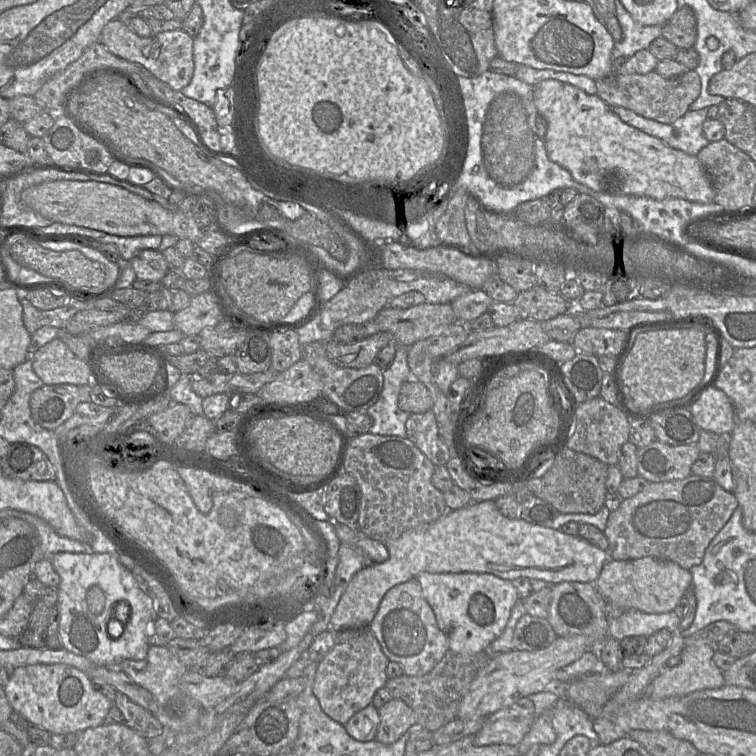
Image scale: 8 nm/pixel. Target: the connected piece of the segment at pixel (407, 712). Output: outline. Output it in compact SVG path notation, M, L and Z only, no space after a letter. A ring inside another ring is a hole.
M393 698L378 711L380 722L375 740L384 745L395 743L417 723L416 713L401 699Z

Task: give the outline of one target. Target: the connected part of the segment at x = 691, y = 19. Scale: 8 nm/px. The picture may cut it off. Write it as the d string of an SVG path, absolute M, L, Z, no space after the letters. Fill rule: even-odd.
M688 6L680 7L662 28L662 37L679 49L694 47L697 35L697 17Z

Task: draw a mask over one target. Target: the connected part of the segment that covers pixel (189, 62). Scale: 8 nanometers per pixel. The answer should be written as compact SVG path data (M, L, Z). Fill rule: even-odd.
M115 18L104 26L100 42L112 54L142 65L174 90L181 91L192 80L194 74L193 37L183 29L164 31L145 38L133 32L127 22Z

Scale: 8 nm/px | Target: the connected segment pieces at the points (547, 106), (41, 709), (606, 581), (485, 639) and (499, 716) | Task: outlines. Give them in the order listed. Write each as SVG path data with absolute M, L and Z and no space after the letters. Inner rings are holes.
M549 79L533 87L533 100L538 113L547 122L545 145L549 159L567 169L577 182L610 195L657 200L681 198L702 204L714 202L712 180L697 156L676 150L657 137L624 123L598 95L588 95L571 84Z
M34 664L16 667L7 685L5 695L14 712L51 734L79 733L104 723L113 705L93 687L89 676L67 664Z
M643 557L639 559L633 559L633 560L614 560L614 559L608 559L605 564L603 565L603 568L601 570L601 573L594 583L598 593L605 599L606 604L608 606L608 628L609 628L609 618L616 617L618 614L620 614L623 611L629 610L629 609L636 609L640 610L645 613L650 614L658 614L658 613L666 613L673 611L674 608L677 606L677 604L684 598L686 592L691 588L692 586L692 574L688 569L684 569L681 566L679 566L677 563L667 560L661 560L654 557Z
M421 572L416 579L422 587L423 597L435 613L438 627L448 638L449 650L457 653L473 654L489 650L489 645L504 631L514 605L521 599L512 581L490 573Z
M515 705L500 709L495 713L487 716L481 729L474 735L475 746L487 746L491 744L508 744L518 746L523 737L531 729L536 719L534 711L529 711L524 707Z

